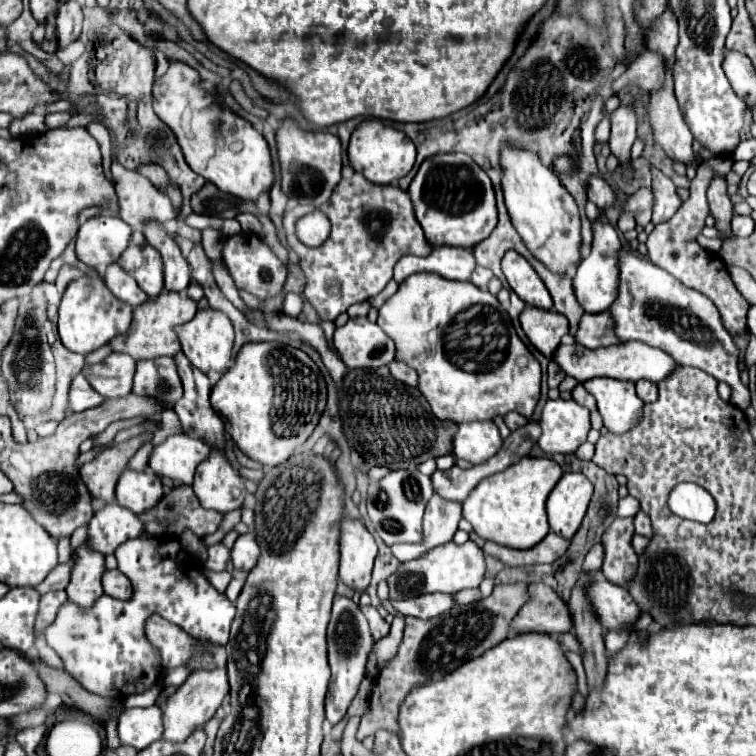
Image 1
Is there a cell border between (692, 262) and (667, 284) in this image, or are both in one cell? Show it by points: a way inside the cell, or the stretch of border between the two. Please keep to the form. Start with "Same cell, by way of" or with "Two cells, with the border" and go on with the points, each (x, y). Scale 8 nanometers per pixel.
Two cells, with the border (646, 258), (651, 263), (666, 270), (666, 272), (673, 274), (688, 288), (693, 288), (707, 296), (714, 302), (719, 312)

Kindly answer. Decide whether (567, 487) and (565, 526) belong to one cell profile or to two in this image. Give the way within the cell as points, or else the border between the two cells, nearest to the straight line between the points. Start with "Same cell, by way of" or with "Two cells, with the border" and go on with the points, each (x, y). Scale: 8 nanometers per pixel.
Same cell, by way of (569, 504), (564, 526)

